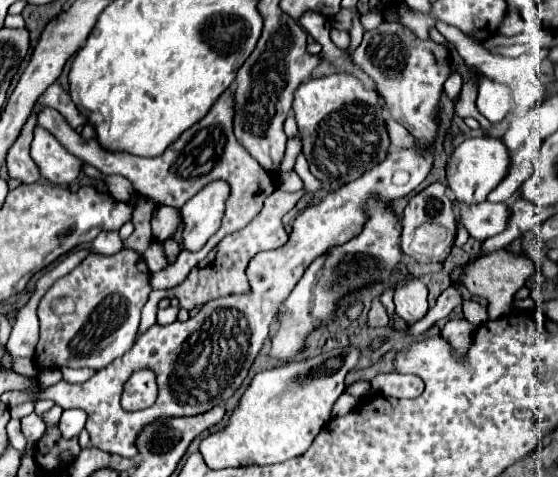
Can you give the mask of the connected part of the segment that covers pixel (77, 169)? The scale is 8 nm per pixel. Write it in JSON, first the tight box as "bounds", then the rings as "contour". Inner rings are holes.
{"bounds":[32,126,84,184],"contour":[[[36,126],[32,140],[32,158],[42,176],[52,184],[70,184],[84,168],[84,160],[70,154],[50,132]]]}

